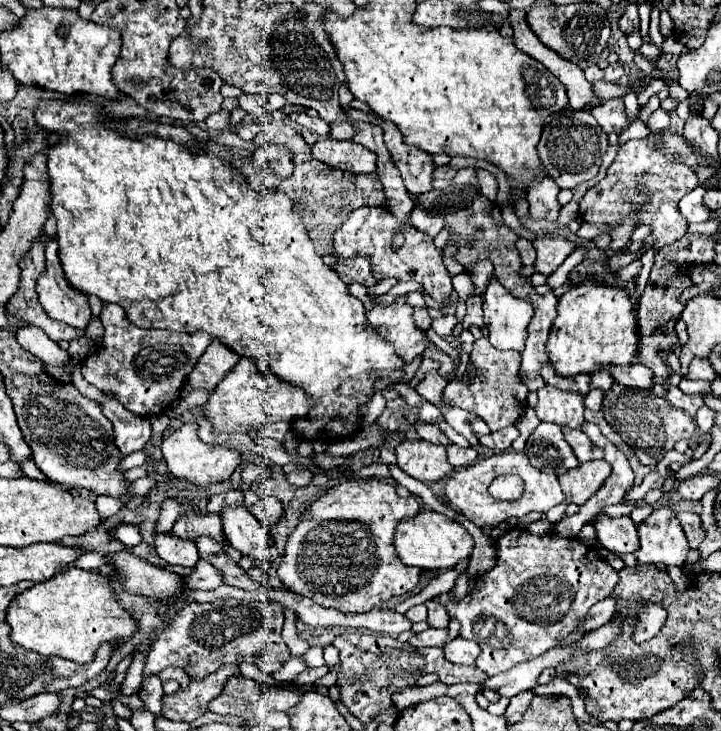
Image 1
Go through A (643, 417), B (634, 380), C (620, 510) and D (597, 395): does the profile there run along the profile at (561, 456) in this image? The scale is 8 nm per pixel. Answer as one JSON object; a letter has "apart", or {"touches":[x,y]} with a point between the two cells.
{"A":"apart","B":"apart","C":"apart","D":"apart"}

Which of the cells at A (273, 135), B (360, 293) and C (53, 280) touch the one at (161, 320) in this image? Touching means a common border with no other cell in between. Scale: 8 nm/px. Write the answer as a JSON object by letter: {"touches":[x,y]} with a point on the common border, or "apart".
{"A":{"touches":[298,215]},"B":{"touches":[356,298]},"C":{"touches":[63,270]}}

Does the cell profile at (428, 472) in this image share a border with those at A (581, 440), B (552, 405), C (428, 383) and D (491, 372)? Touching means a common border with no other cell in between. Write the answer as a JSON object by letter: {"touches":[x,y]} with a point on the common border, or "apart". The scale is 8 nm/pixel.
{"A":"apart","B":"apart","C":"apart","D":"apart"}

